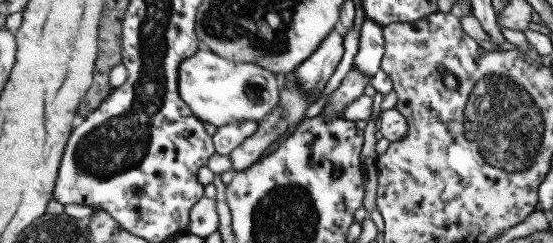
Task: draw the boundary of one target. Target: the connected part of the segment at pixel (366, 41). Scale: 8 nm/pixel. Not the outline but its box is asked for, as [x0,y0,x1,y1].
[352,17,384,78]

